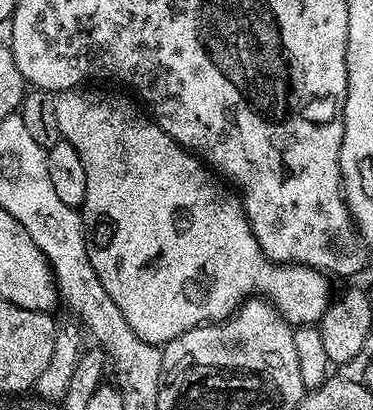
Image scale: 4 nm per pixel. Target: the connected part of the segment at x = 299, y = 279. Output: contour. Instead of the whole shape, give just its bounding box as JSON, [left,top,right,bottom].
[56,88,334,346]

